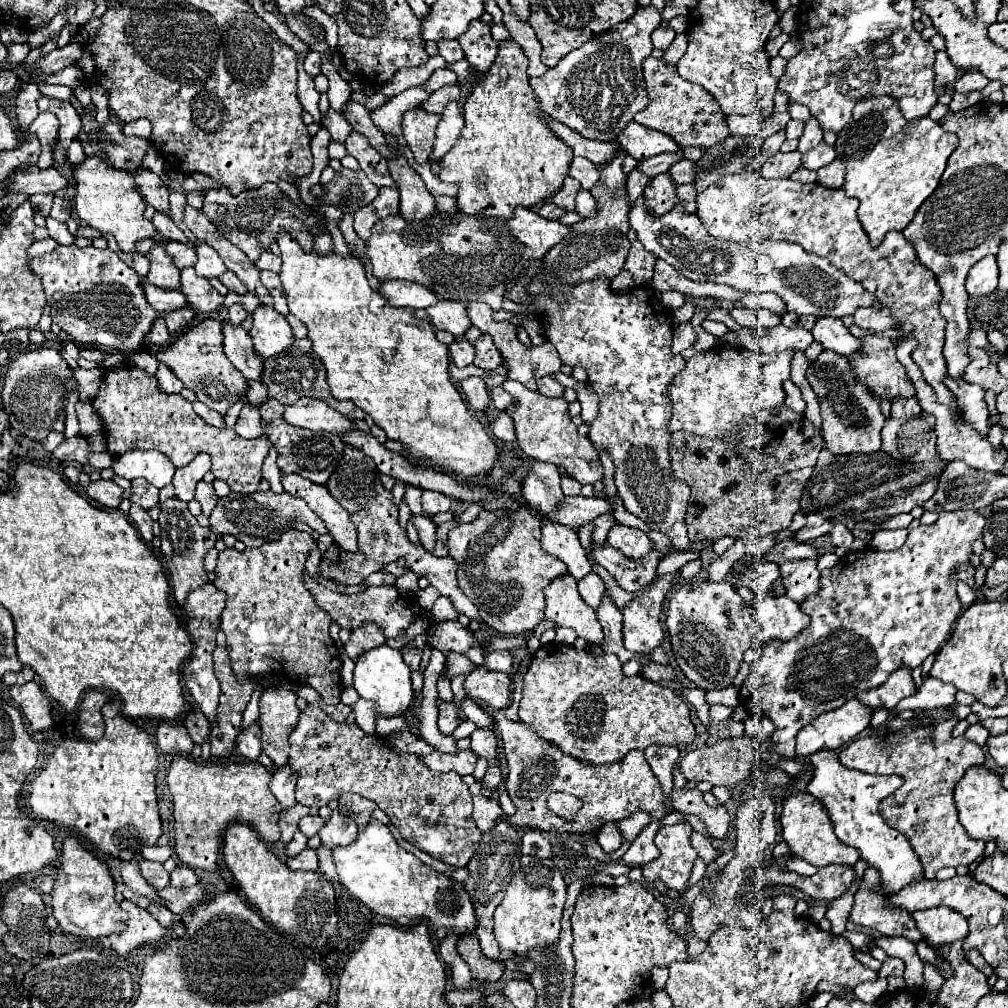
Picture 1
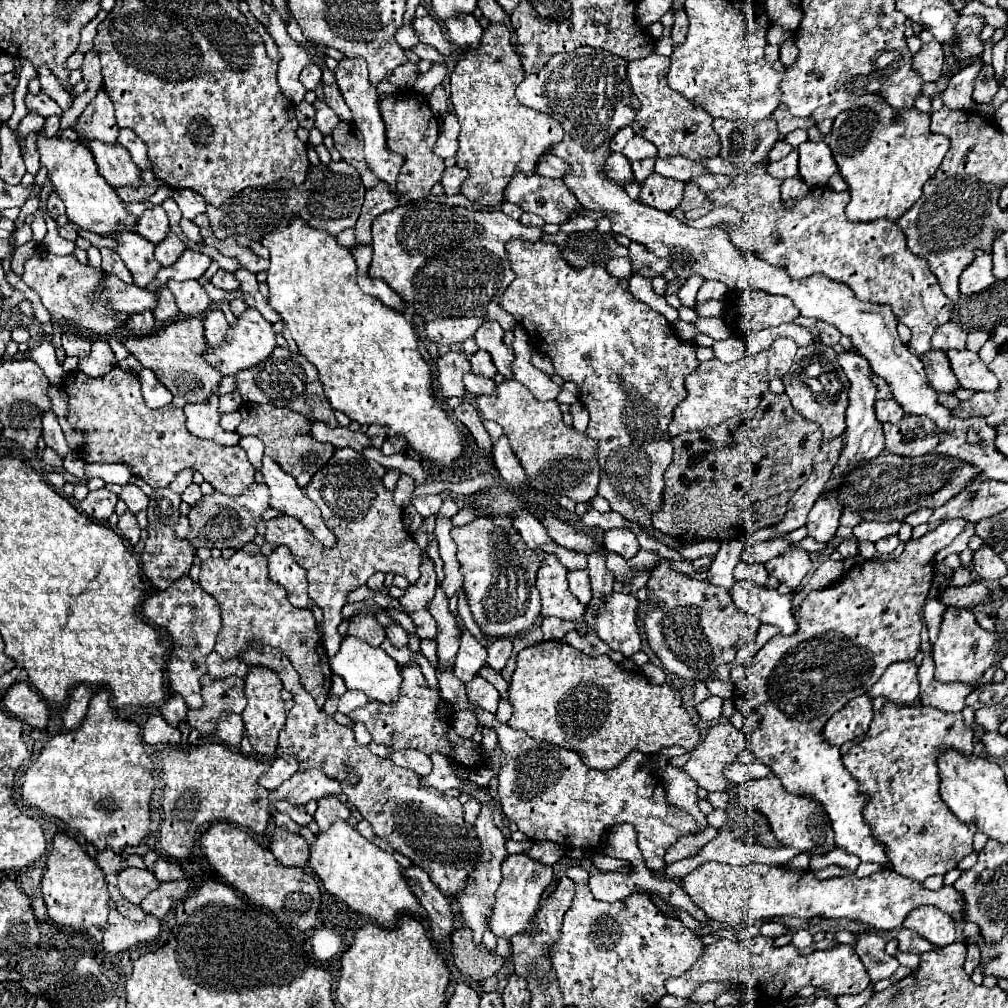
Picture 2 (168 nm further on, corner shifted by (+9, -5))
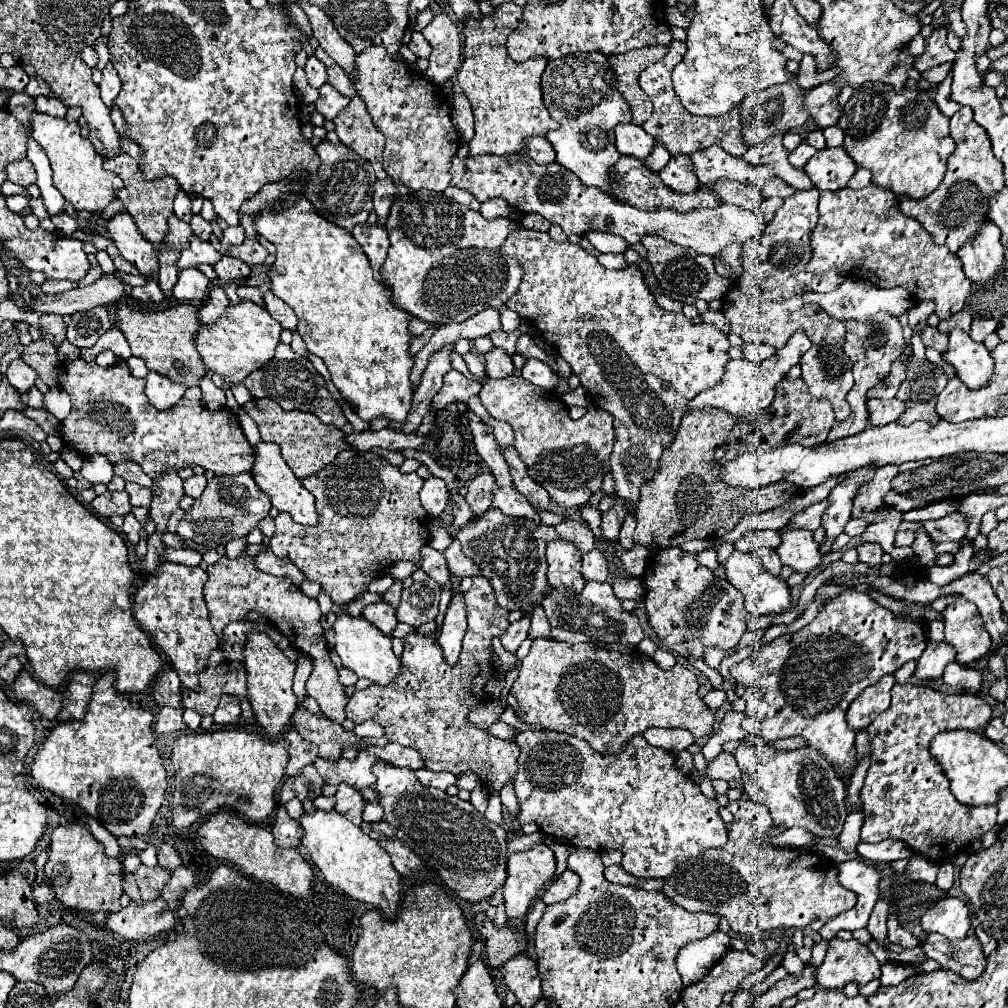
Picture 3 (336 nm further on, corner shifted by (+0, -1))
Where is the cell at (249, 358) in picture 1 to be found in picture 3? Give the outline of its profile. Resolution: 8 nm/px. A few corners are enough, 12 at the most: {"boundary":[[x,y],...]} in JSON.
{"boundary":[[213,286],[199,308],[199,322],[219,320],[231,302],[221,286]]}

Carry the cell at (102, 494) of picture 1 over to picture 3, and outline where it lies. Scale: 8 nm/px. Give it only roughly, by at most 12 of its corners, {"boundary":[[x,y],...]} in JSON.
{"boundary":[[125,490],[105,492],[91,506],[103,518],[127,516],[131,502]]}

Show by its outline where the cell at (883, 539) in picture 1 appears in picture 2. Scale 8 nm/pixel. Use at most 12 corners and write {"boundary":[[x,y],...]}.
{"boundary":[[898,536],[876,542],[878,554],[890,554],[898,546]]}

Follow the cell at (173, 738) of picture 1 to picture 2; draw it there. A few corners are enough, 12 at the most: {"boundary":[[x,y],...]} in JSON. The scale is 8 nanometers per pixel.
{"boundary":[[162,716],[144,724],[144,742],[150,746],[178,746],[180,730]]}

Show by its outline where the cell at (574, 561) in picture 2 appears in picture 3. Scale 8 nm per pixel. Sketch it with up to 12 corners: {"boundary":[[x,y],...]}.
{"boundary":[[585,522],[559,524],[559,538],[573,542],[585,554],[595,548],[593,532]]}

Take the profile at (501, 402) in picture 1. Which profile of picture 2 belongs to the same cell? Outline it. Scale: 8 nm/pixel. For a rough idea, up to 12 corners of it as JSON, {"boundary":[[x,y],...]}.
{"boundary":[[472,372],[464,376],[464,386],[474,396],[492,396],[496,384]]}

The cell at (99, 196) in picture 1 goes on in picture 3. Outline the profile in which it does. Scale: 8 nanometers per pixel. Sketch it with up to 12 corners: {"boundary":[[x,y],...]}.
{"boundary":[[31,114],[53,184],[75,210],[101,212],[121,178],[77,120]]}

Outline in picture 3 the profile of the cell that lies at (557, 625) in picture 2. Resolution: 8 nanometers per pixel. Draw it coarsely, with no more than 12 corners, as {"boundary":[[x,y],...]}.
{"boundary":[[607,582],[579,594],[549,586],[551,626],[637,646],[639,618],[621,610]]}

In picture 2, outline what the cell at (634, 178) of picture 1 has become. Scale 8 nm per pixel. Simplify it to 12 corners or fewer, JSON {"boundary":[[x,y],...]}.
{"boundary":[[654,160],[632,164],[632,174],[642,184],[654,170]]}

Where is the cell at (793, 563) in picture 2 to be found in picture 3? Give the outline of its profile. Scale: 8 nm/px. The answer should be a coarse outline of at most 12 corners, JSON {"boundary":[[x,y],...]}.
{"boundary":[[787,526],[775,548],[781,562],[811,574],[821,562],[813,532]]}

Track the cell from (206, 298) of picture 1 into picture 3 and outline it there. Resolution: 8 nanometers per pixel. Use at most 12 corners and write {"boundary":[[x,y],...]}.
{"boundary":[[197,268],[179,270],[171,294],[179,302],[199,306],[211,290]]}

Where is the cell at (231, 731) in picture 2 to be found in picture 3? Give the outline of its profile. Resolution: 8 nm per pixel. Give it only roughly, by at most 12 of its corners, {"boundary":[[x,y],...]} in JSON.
{"boundary":[[223,694],[213,714],[215,724],[237,724],[241,716],[239,698]]}

